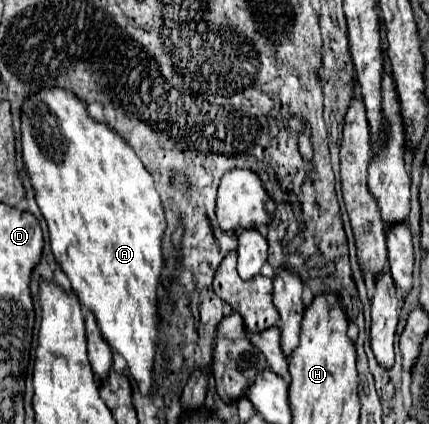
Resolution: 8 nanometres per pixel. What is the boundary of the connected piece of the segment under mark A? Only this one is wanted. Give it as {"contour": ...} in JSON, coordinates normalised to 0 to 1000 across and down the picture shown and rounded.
{"contour":[[[100,208],[86,222],[72,222],[72,226],[58,231],[58,241],[49,250],[49,368],[54,368],[54,387],[58,387],[58,406],[68,415],[68,429],[72,429],[77,448],[82,448],[86,486],[91,486],[96,505],[100,505],[100,514],[110,524],[114,571],[119,571],[119,590],[124,590],[124,604],[128,604],[133,623],[147,632],[147,642],[166,660],[166,675],[170,675],[175,693],[184,698],[184,712],[203,731],[212,731],[221,741],[226,764],[235,774],[235,788],[245,792],[254,816],[263,825],[273,825],[296,849],[301,877],[315,892],[329,929],[347,934],[352,873],[357,873],[357,844],[361,844],[361,802],[366,802],[366,722],[361,722],[361,703],[366,703],[366,665],[371,665],[371,646],[375,646],[375,627],[380,627],[375,557],[380,557],[385,533],[389,533],[371,458],[366,458],[366,448],[357,439],[357,415],[338,401],[333,382],[319,373],[310,349],[282,321],[273,321],[263,307],[254,307],[240,288],[212,283],[203,259],[198,259],[198,250],[193,250],[193,241],[179,236],[179,226],[166,212],[152,212],[152,208]]]}

